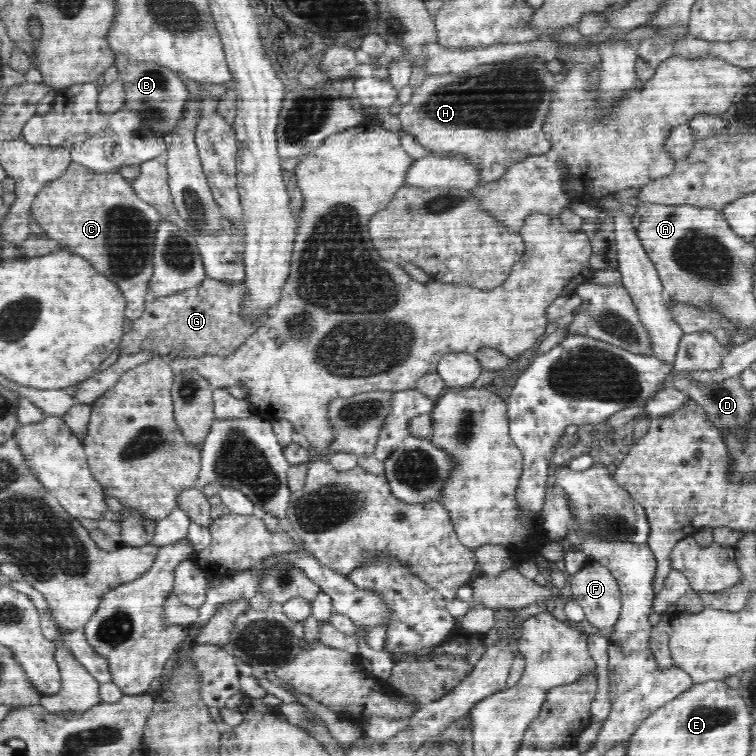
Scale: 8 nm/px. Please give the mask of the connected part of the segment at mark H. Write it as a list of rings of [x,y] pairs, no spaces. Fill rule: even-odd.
[[[524,55],[513,59],[504,59],[493,63],[484,63],[461,73],[446,73],[442,76],[428,76],[420,88],[414,90],[414,96],[408,104],[402,105],[399,114],[402,131],[406,131],[413,141],[432,151],[439,158],[454,158],[443,153],[465,155],[464,159],[480,173],[482,184],[486,184],[508,171],[518,161],[547,154],[552,149],[552,141],[546,132],[547,119],[559,80],[547,69],[547,60],[538,56]]]

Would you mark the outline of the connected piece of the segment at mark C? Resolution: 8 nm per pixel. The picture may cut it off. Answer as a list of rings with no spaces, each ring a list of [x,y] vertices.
[[[72,163],[60,178],[40,189],[31,213],[49,238],[83,256],[100,274],[120,287],[126,301],[126,318],[135,321],[141,317],[148,303],[154,243],[162,219],[152,205],[136,194],[131,180],[119,172],[100,173]]]

